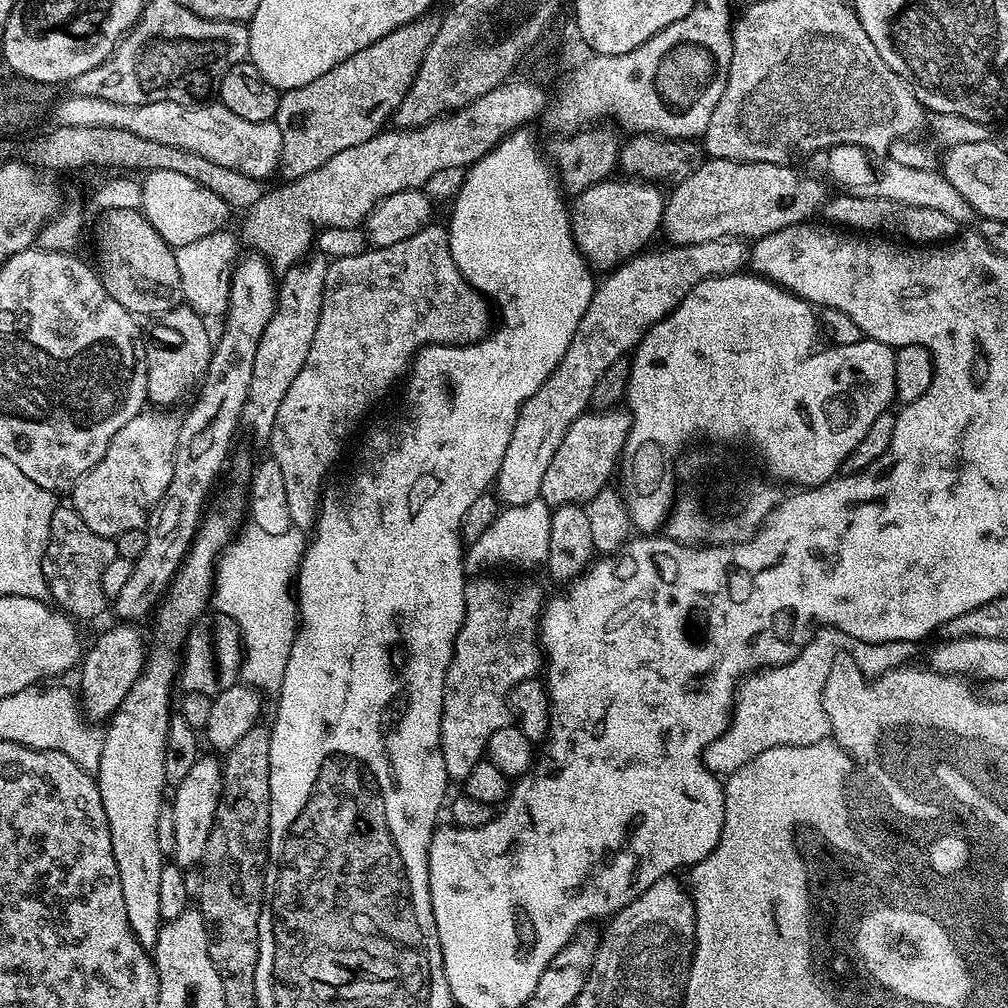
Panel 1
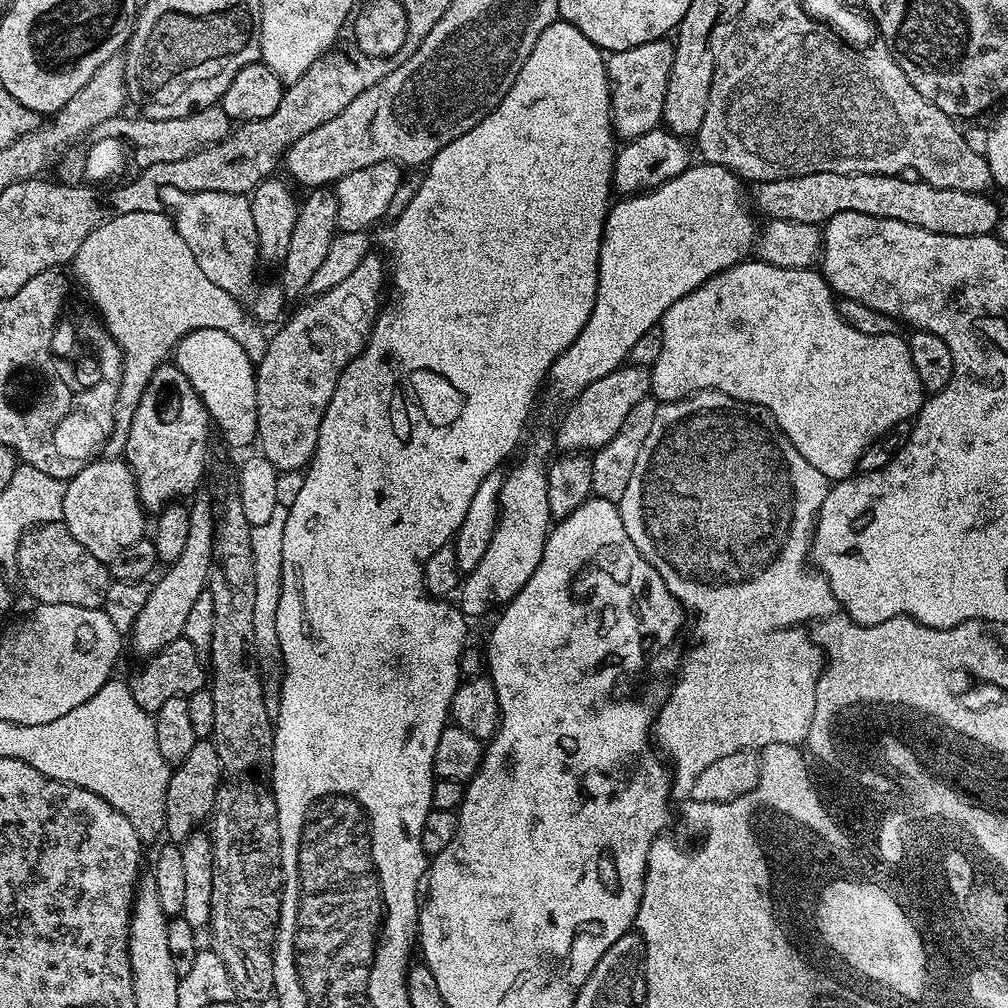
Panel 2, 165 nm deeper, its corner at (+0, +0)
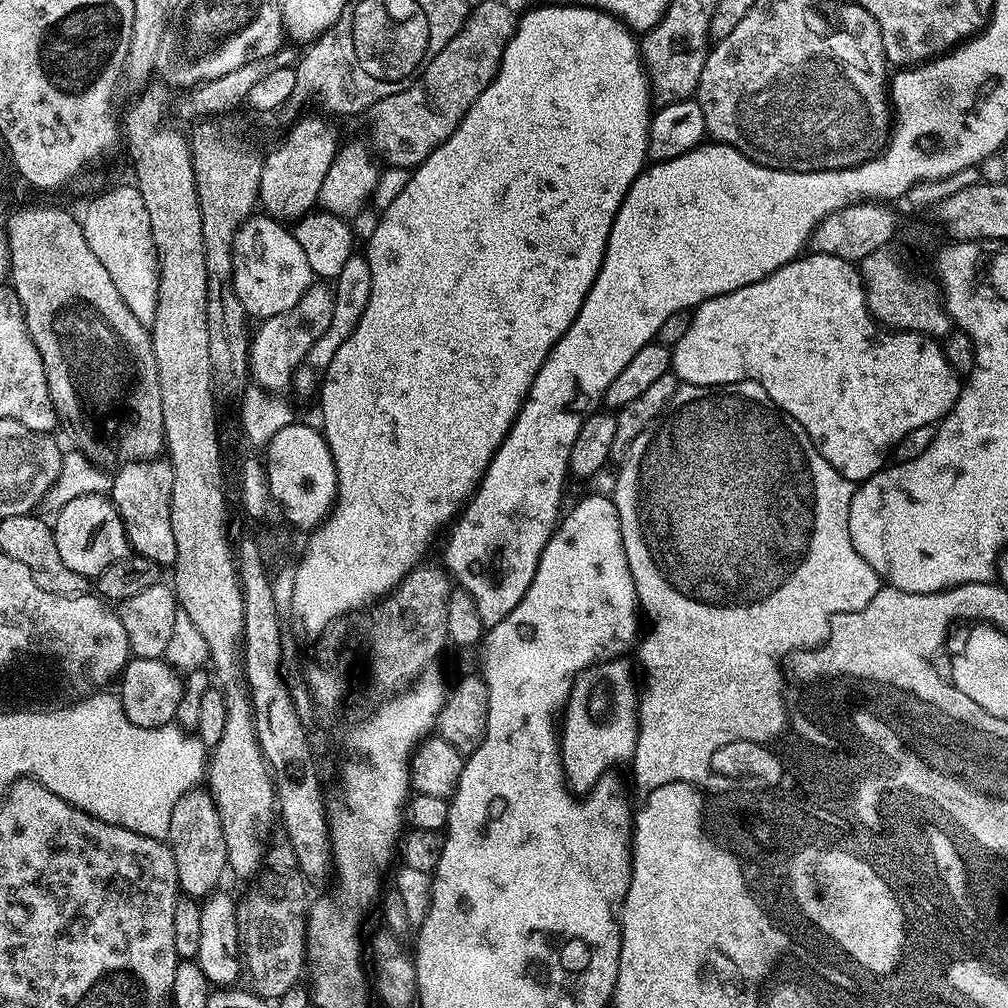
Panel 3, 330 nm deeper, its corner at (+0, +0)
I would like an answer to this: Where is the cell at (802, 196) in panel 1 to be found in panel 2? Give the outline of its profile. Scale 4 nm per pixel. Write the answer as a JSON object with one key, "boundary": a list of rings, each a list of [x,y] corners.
{"boundary":[[[818,171],[808,175],[763,181],[757,185],[757,188],[756,202],[764,210],[765,217],[774,220],[806,222],[817,226],[823,225],[824,221],[829,220],[834,214],[857,212],[887,220],[901,220],[907,224],[918,226],[922,230],[930,230],[938,234],[986,236],[995,233],[996,224],[1002,215],[1002,209],[991,200],[991,195],[982,192],[954,190],[953,188],[935,188],[932,184],[926,184],[920,180],[904,182],[899,174],[882,172],[851,172],[848,175],[832,171]]]}

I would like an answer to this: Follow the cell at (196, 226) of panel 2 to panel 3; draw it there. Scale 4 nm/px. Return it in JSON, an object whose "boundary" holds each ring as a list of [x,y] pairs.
{"boundary":[[[253,214],[232,238],[232,285],[249,317],[268,320],[274,314],[289,312],[314,282],[306,253],[295,235],[283,223],[267,214]]]}

